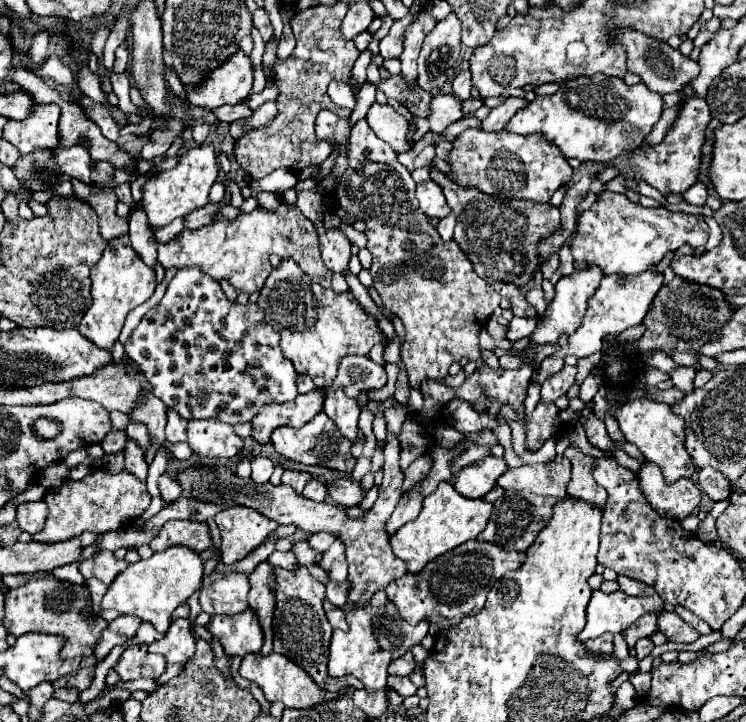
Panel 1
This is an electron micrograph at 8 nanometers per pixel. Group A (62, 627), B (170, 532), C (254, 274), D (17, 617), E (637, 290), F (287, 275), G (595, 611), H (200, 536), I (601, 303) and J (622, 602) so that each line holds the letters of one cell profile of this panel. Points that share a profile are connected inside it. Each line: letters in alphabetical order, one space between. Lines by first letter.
A D
B H
C
E I
F
G J

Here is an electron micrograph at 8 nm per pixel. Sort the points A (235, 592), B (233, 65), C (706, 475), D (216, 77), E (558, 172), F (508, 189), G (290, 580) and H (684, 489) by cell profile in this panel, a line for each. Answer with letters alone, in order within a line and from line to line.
A
B D
C
E F
G
H

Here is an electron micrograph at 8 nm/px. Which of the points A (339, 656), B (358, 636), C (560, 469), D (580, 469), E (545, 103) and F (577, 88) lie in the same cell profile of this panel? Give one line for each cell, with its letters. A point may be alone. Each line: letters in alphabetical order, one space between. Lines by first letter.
A B
C
D
E F

